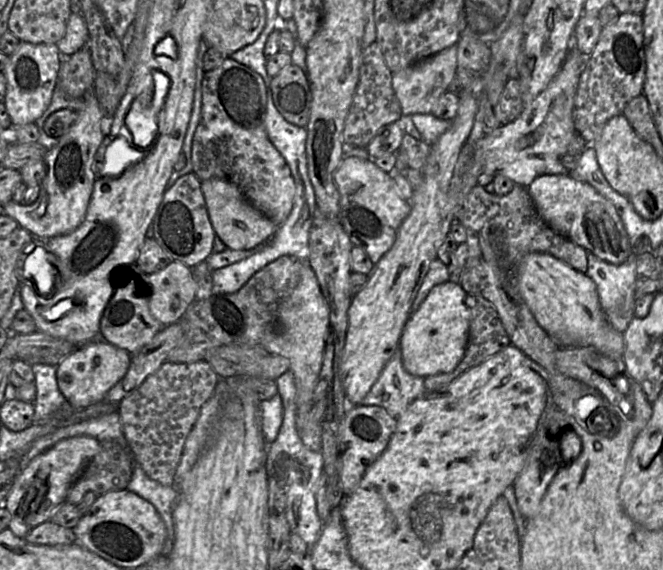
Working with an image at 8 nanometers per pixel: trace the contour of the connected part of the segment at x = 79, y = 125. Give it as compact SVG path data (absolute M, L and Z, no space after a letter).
M94 93L85 98L85 107L77 112L76 121L59 138L56 146L44 156L46 175L36 201L31 205L12 201L3 205L4 215L13 218L20 227L41 238L51 238L74 231L86 215L96 180L93 171L94 155L104 138L100 126L104 113Z

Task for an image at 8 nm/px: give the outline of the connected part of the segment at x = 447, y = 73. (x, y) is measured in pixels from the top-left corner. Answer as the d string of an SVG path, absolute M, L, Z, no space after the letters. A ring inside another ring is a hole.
M454 45L392 73L392 88L400 103L402 115L431 113L439 97L447 91L455 78L457 66L457 46Z

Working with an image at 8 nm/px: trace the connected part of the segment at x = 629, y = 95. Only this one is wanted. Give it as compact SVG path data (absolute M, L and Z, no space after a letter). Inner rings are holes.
M620 14L618 19L603 28L596 47L586 58L580 76L573 108L573 122L576 130L588 144L600 137L605 124L612 117L622 115L625 106L643 93L646 61L643 46L643 19L641 14Z

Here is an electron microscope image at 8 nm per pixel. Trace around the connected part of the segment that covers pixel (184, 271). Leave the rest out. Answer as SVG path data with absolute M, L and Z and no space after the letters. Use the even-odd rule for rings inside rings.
M171 261L164 269L147 276L149 310L162 326L178 322L195 300L197 283L190 267Z

